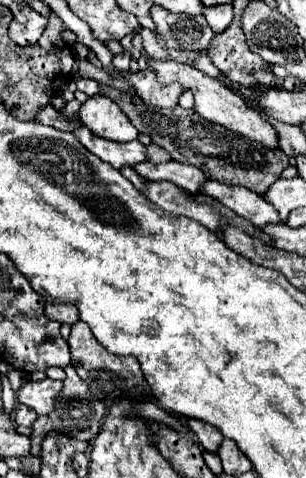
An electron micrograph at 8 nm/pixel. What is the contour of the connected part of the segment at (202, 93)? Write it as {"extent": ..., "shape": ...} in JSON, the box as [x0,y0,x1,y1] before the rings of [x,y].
{"extent":[143,50,277,148],"shape":[[[143,50],[143,58],[145,58],[147,66],[153,68],[155,80],[157,80],[159,84],[165,84],[165,86],[167,86],[169,82],[179,82],[185,90],[191,90],[191,92],[193,92],[193,98],[195,98],[193,110],[195,110],[199,116],[203,116],[203,118],[209,120],[209,122],[221,124],[221,126],[225,126],[225,128],[229,128],[229,130],[233,130],[233,132],[239,132],[239,134],[243,134],[243,136],[247,136],[247,138],[251,138],[251,140],[257,140],[257,142],[261,142],[261,144],[267,146],[267,148],[271,148],[271,146],[277,148],[277,136],[275,136],[275,130],[271,128],[271,124],[269,124],[267,120],[263,120],[263,118],[259,116],[259,112],[251,110],[251,108],[247,106],[247,102],[245,102],[239,94],[235,94],[231,88],[227,88],[225,84],[221,84],[221,82],[217,82],[217,80],[211,80],[207,74],[199,72],[197,68],[193,68],[193,66],[189,66],[189,64],[177,62],[175,58],[155,60],[155,58],[153,58],[149,52],[145,52],[145,50]]]}

